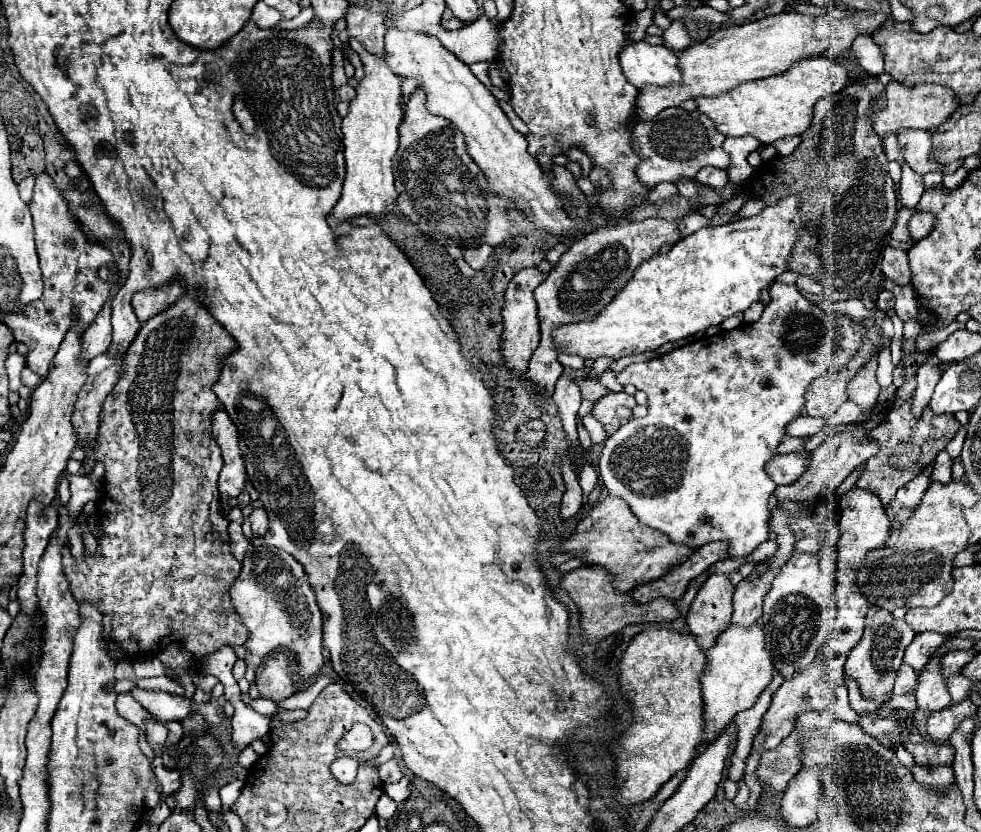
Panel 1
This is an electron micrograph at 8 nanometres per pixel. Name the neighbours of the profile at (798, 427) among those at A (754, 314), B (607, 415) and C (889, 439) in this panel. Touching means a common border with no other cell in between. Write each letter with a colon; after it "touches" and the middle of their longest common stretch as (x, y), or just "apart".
A: apart
B: apart
C: apart

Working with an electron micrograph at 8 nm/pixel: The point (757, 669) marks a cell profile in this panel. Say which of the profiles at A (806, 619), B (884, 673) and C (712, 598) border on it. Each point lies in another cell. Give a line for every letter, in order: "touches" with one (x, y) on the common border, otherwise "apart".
A: touches (765, 646)
B: apart
C: touches (717, 634)

